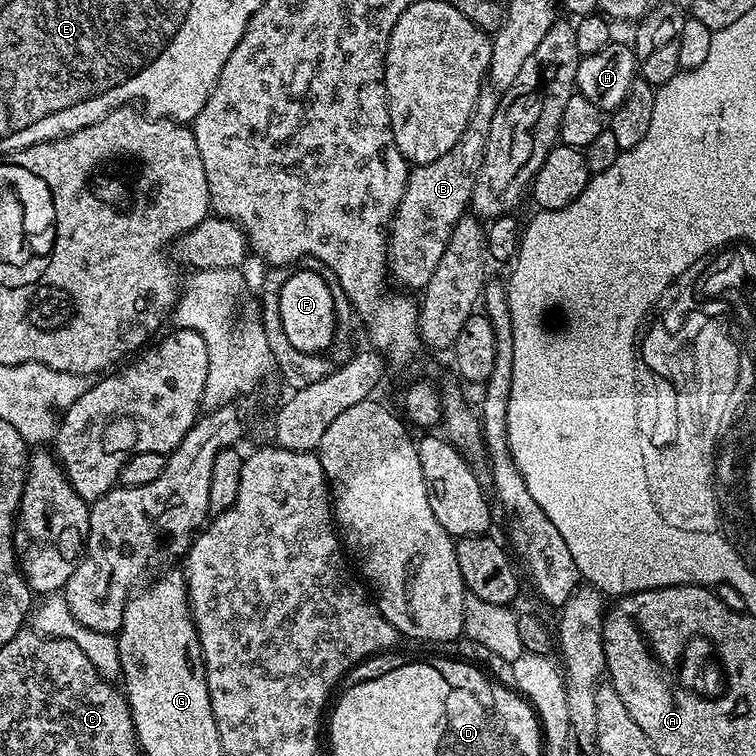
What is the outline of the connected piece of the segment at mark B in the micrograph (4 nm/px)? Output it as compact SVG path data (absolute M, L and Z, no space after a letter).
M485 86L480 89L474 110L470 114L470 122L466 122L466 130L462 130L462 138L442 154L442 158L434 158L429 164L415 165L408 173L406 190L402 202L396 207L390 225L390 243L388 245L388 270L391 279L396 279L401 289L422 290L426 282L430 282L430 274L438 266L446 246L450 242L450 234L456 223L469 211L472 202L472 191L478 178L478 170L482 166L482 158L486 150L486 138L490 138L490 122L494 122L494 110L498 110L500 96L497 89Z

